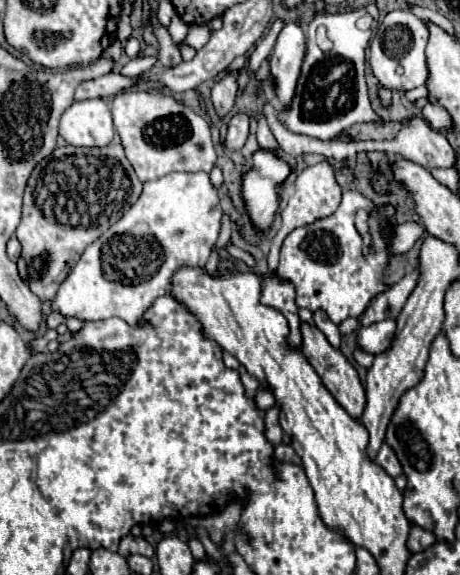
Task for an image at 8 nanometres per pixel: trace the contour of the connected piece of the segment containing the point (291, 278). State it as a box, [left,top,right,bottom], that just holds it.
[277,189,389,323]

